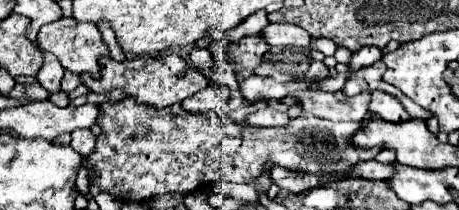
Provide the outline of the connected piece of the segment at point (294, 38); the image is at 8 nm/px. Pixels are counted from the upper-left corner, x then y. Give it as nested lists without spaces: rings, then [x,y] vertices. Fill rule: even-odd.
[[[268,24],[260,36],[268,46],[308,46],[312,40],[306,30],[294,24]]]

